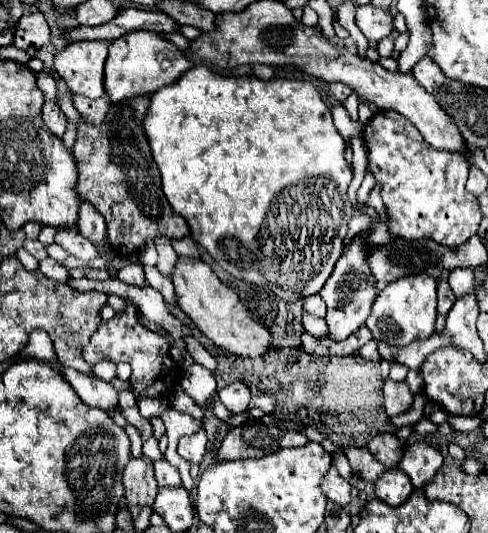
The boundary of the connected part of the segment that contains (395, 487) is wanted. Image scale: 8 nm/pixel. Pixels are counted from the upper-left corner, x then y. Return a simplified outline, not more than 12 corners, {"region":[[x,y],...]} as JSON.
{"region":[[387,469],[375,481],[375,495],[399,507],[413,493],[401,469]]}

